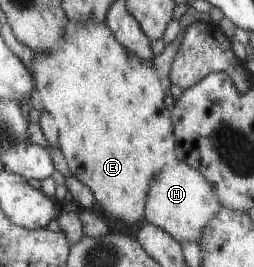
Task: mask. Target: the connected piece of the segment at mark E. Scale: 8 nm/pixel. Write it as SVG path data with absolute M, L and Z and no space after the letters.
M87 21L86 23L68 22L67 32L63 35L62 41L58 42L58 49L51 53L34 53L32 64L34 86L39 93L43 110L48 112L49 116L56 122L56 146L61 151L71 176L74 176L89 188L95 202L100 204L101 213L104 216L123 222L130 229L134 229L139 225L140 221L144 221L146 196L149 193L151 181L154 181L154 178L158 177L158 174L162 173L165 167L175 166L178 162L175 154L173 154L174 134L171 134L172 120L169 120L169 112L163 106L161 82L159 82L155 70L149 64L141 64L141 61L137 55L132 55L130 51L127 51L125 47L119 44L105 22L94 23L93 21Z

